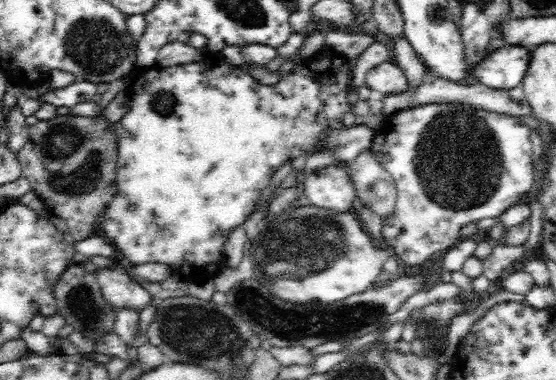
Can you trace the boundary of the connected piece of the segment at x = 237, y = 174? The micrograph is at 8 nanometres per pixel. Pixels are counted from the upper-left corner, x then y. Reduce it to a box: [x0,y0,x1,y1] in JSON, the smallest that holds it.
[101,50,376,282]

